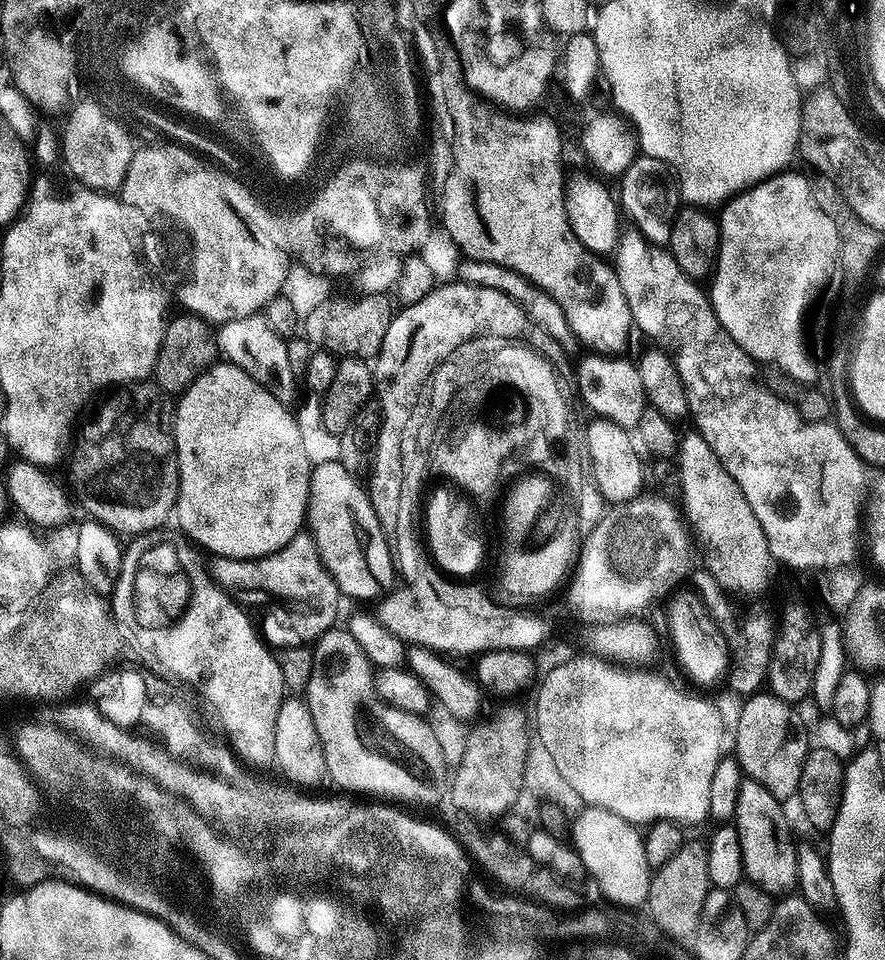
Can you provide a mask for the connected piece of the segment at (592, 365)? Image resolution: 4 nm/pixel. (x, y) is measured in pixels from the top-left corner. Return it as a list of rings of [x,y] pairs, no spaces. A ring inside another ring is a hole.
[[[594,351],[584,355],[588,356],[581,358],[580,365],[576,368],[576,378],[574,376],[574,388],[583,407],[588,412],[592,411],[593,417],[609,420],[614,426],[634,430],[649,407],[646,390],[642,390],[642,376],[638,374],[636,364],[624,360],[628,358],[623,355],[602,356]]]

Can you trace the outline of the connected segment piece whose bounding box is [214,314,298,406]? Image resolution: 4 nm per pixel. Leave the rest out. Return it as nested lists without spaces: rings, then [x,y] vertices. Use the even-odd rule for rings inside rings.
[[[262,314],[247,316],[246,318],[234,318],[234,322],[226,322],[219,325],[214,332],[216,347],[219,355],[229,364],[236,364],[254,382],[258,382],[278,402],[292,406],[296,400],[296,384],[298,388],[298,373],[290,366],[290,354],[288,353],[288,340],[280,336],[270,327],[270,322]]]

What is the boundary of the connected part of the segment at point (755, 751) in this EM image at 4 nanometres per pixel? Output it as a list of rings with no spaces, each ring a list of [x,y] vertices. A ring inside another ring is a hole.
[[[767,690],[747,697],[741,704],[744,705],[736,720],[736,759],[741,773],[766,786],[781,802],[787,801],[787,796],[795,797],[800,791],[802,768],[810,751],[810,736],[801,713]]]

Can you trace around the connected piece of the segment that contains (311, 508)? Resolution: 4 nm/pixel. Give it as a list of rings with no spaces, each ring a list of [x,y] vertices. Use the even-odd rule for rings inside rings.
[[[339,459],[319,461],[310,478],[306,528],[341,597],[376,602],[393,591],[398,568],[389,537],[374,514],[374,506],[370,506],[367,487],[356,480]]]

